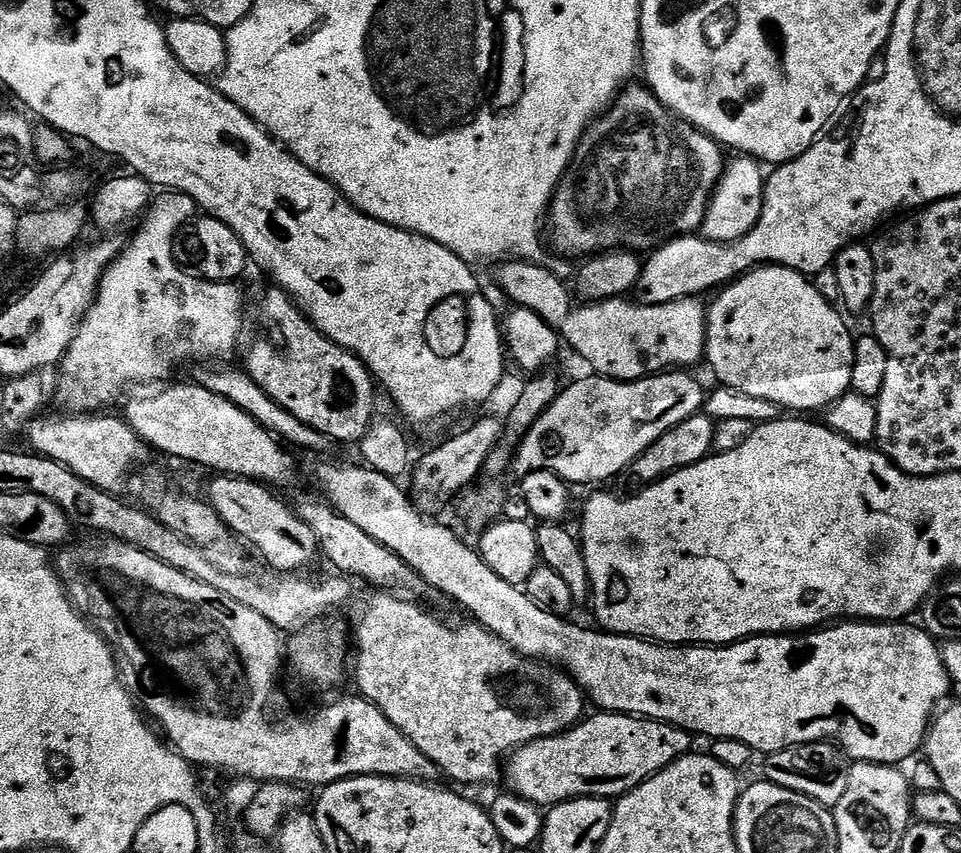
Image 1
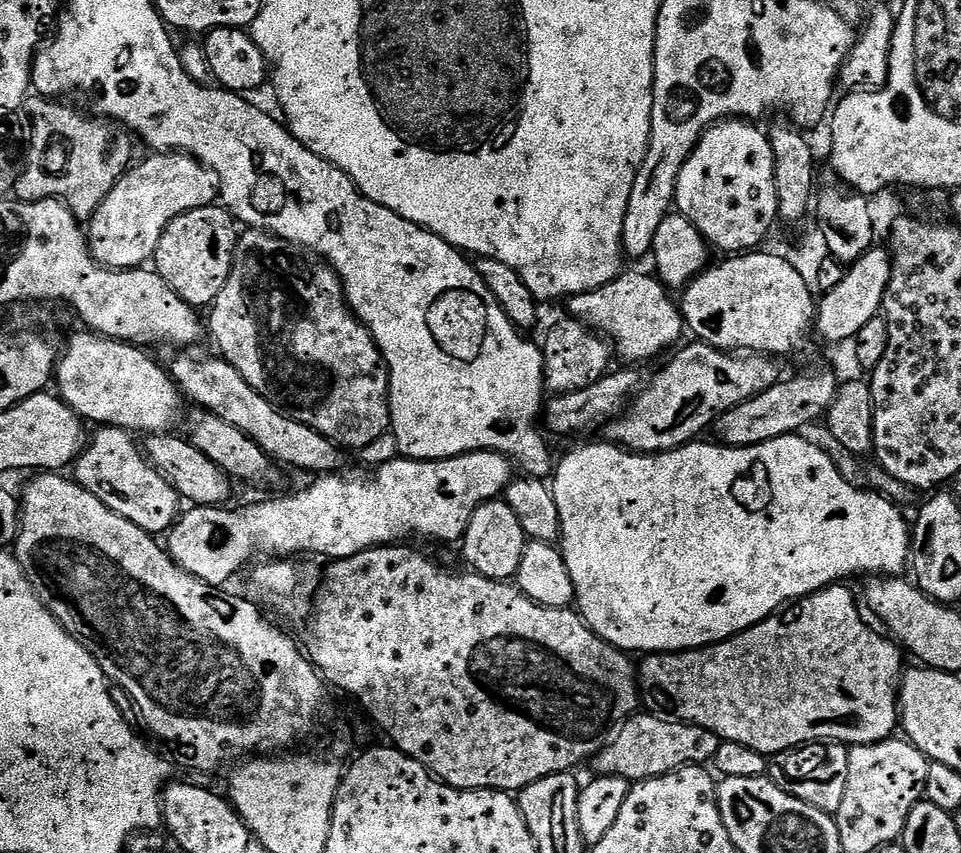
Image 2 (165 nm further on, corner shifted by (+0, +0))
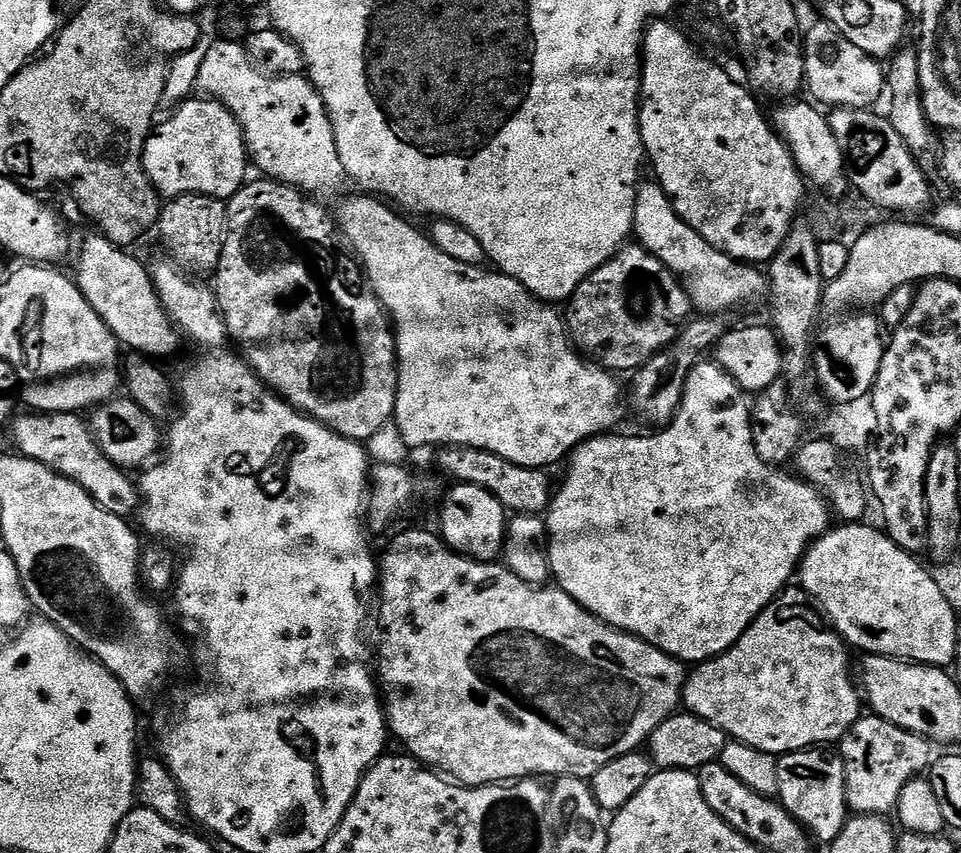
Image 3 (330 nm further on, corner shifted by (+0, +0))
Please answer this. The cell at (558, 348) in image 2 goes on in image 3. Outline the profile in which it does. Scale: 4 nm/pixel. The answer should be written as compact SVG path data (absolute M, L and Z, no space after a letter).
M632 242L620 249L615 256L609 258L601 268L594 270L594 274L590 274L578 286L578 290L574 290L574 294L566 301L566 323L568 326L568 334L572 338L572 343L589 361L595 362L601 368L607 368L613 374L621 374L620 372L635 373L636 369L641 368L646 361L654 358L659 352L663 352L665 348L671 346L676 341L676 337L683 332L684 327L688 324L690 317L693 315L692 300L688 296L688 292L684 285L677 280L676 276L661 262L654 254L650 254L645 248L640 247L639 243Z

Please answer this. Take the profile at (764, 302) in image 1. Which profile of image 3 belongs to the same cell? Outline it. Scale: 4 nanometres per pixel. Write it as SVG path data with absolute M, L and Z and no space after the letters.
M659 182L641 183L636 189L632 230L640 247L657 256L684 285L692 307L700 314L729 314L769 295L767 275L759 267L743 263L717 250L709 237L698 234L685 217L674 210L672 199Z

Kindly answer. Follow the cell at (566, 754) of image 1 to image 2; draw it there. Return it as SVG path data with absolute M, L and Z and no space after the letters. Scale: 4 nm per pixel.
M643 714L627 720L620 728L619 736L604 745L604 749L594 758L595 771L601 776L620 776L629 782L639 782L655 776L665 776L667 772L685 766L707 765L714 758L720 739L696 724L669 720L659 720L656 716Z

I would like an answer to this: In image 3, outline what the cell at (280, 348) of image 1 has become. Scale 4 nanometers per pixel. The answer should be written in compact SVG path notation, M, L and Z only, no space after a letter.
M269 178L253 179L239 188L228 206L228 233L224 235L224 249L220 265L214 273L214 291L220 302L220 313L224 315L224 325L228 327L231 343L238 349L256 377L276 395L281 396L292 408L298 409L306 416L313 416L330 430L342 434L351 440L367 442L382 426L386 426L396 414L396 395L398 394L398 378L400 370L396 362L396 333L390 327L390 317L383 304L368 283L367 275L358 263L351 247L338 231L338 225L331 211L323 208L321 201L310 198L309 194L290 184L281 183Z

